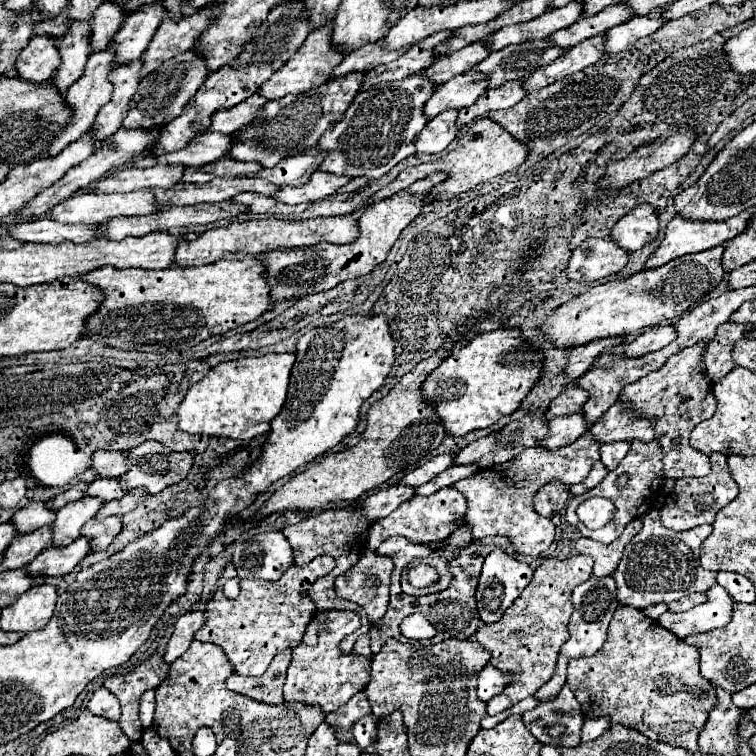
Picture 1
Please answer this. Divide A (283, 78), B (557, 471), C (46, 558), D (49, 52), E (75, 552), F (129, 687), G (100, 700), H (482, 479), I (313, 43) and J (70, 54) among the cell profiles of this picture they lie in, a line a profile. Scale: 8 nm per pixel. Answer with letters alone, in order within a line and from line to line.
A I
B H
C E
D
F
G
J

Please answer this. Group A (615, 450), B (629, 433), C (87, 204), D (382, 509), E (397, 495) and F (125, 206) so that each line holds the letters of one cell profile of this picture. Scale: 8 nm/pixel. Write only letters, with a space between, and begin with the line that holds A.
A
B
C F
D E

